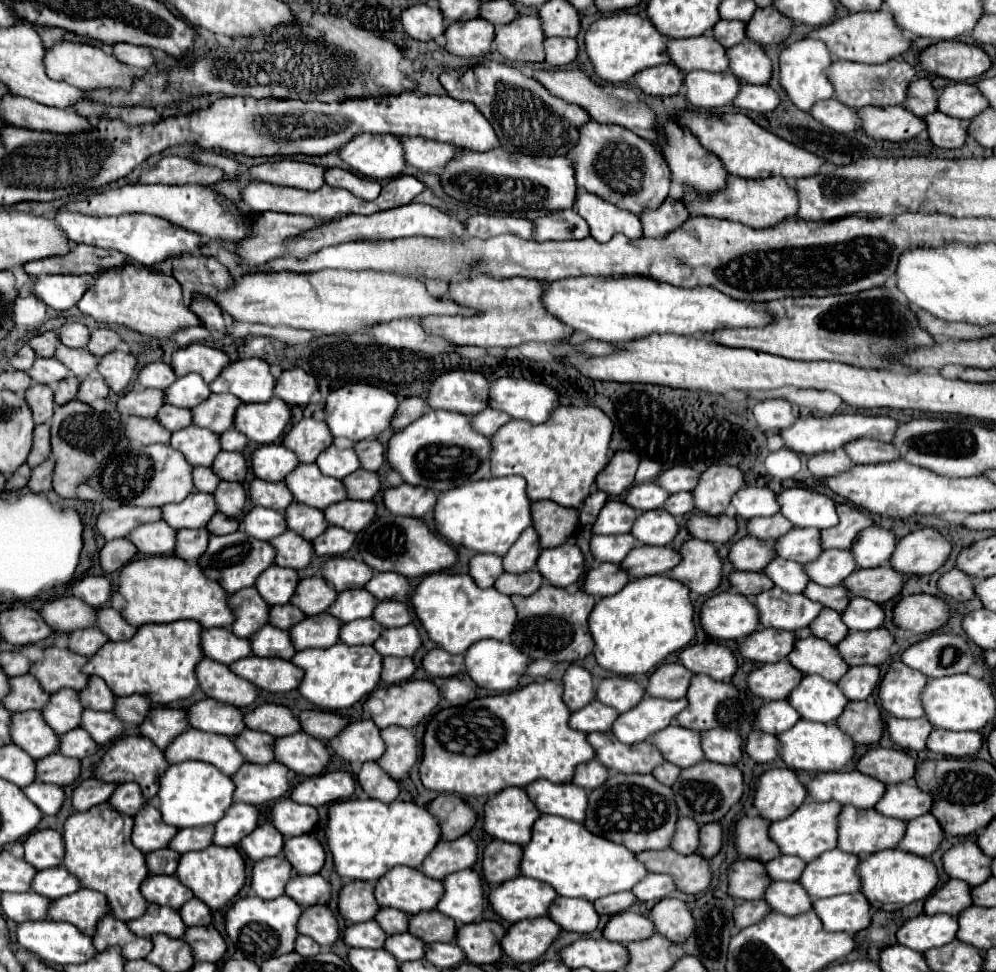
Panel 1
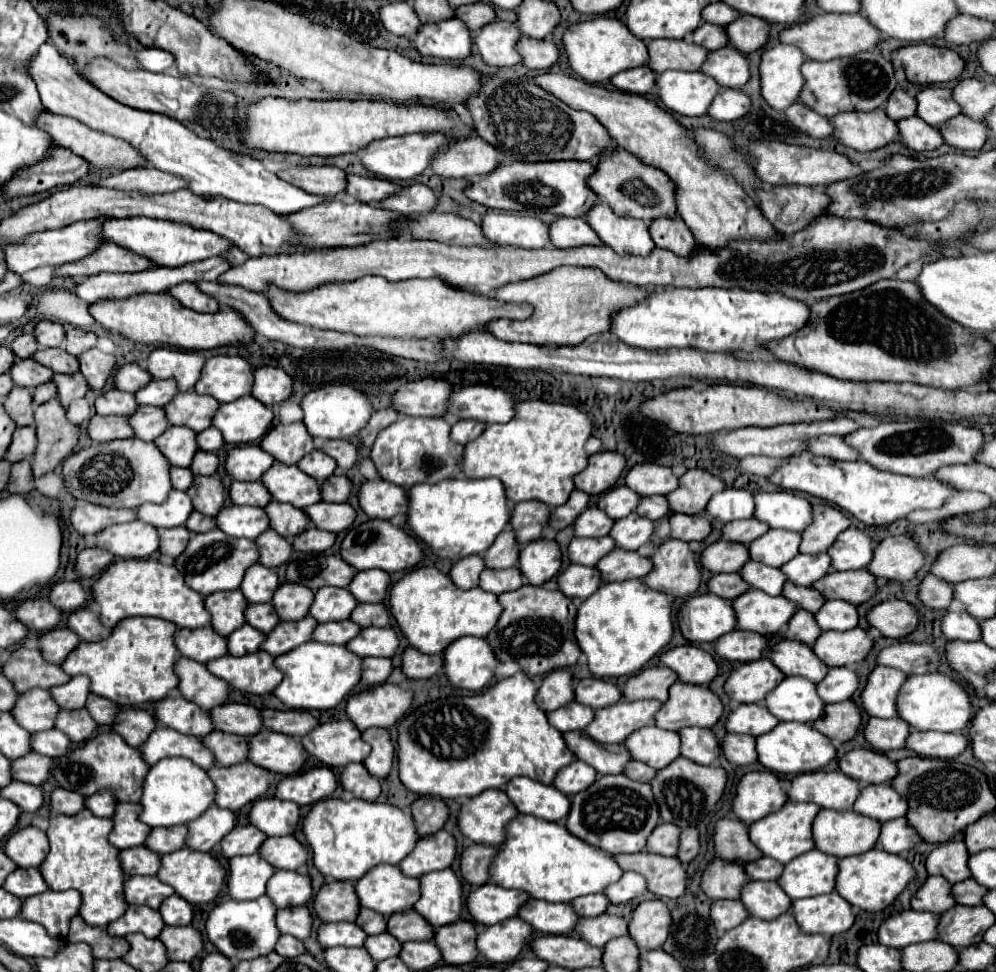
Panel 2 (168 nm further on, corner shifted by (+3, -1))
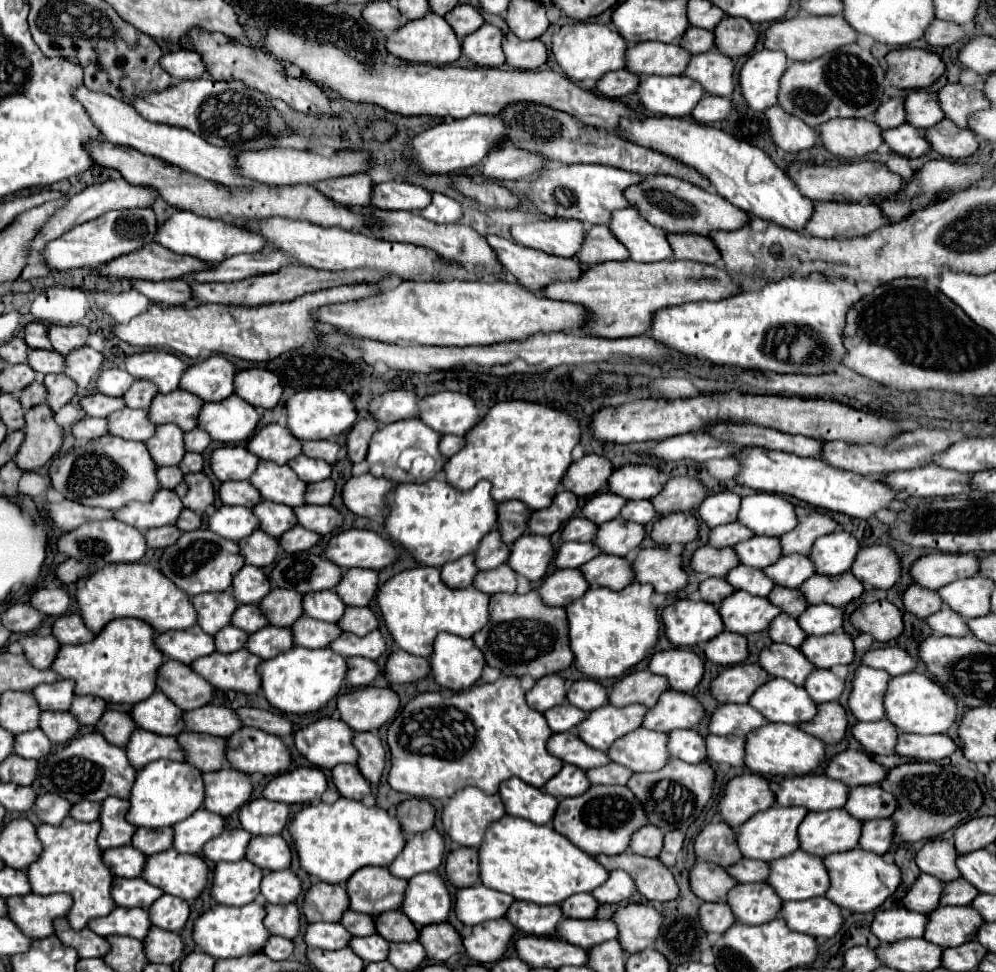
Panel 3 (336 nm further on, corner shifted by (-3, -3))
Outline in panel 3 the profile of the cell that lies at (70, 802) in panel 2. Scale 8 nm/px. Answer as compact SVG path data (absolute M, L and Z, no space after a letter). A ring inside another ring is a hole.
M43 794L43 796L37 796L37 802L35 802L35 814L41 822L45 824L61 824L65 816L69 816L69 810L71 810L71 804L57 796L57 794Z

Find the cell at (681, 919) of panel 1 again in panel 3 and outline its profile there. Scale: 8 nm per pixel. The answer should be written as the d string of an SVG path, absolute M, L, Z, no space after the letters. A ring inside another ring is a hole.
M627 904L617 908L613 922L619 930L617 940L621 948L633 954L645 948L653 948L663 920L661 914L649 904Z

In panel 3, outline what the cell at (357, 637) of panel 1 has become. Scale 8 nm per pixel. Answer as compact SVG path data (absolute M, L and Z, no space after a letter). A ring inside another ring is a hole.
M301 616L291 626L291 630L293 630L295 646L303 646L303 648L327 648L329 642L333 642L341 634L341 628L337 624L319 622L307 616Z

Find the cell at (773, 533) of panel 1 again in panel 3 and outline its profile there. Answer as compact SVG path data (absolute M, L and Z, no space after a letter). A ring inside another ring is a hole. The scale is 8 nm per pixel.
M731 522L731 524L723 524L723 526L717 526L709 532L709 546L715 546L715 548L725 548L725 546L735 546L737 542L741 540L747 540L755 536L749 528L741 526L739 522Z

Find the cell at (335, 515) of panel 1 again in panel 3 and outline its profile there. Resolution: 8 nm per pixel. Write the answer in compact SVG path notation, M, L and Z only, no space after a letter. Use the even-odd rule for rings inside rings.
M295 506L293 508L297 516L297 524L303 528L317 532L317 534L331 534L335 528L341 526L343 516L333 506Z

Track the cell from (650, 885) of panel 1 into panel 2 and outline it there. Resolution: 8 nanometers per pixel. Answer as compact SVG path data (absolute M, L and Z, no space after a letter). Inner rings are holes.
M625 872L623 878L615 884L611 884L605 894L609 896L609 900L613 904L621 904L621 902L629 902L633 898L639 898L647 892L647 880L643 880L643 876L635 874L635 872Z

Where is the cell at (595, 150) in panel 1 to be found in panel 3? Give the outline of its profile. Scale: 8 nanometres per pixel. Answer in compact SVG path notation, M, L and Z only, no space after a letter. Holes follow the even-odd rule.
M645 176L645 180L637 186L631 186L625 196L653 226L671 234L691 232L709 236L717 230L733 232L749 224L749 214L745 214L745 210L737 210L737 206L725 202L725 198L719 194L709 194L707 190L673 176Z

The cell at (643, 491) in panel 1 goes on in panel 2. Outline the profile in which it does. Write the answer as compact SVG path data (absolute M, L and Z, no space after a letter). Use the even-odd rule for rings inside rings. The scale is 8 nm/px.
M617 486L611 488L601 500L599 500L599 508L605 510L613 520L619 520L623 516L629 516L631 512L635 512L635 508L639 506L641 496L637 492L631 492L631 488L625 486Z

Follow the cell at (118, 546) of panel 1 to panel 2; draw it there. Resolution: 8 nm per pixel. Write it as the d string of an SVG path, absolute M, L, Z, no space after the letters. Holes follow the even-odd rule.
M85 548L83 552L79 552L75 568L81 576L99 576L113 560L115 556L111 556L111 552L103 548Z

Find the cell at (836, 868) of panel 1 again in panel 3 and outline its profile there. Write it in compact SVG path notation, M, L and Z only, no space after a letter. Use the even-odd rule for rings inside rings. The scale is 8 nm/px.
M795 850L785 858L769 864L769 878L765 880L781 900L807 900L823 896L829 888L829 876L819 856Z

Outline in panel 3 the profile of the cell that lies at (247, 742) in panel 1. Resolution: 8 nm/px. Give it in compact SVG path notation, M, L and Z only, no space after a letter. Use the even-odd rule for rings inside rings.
M181 732L177 734L177 742L185 746L185 762L197 766L201 772L215 772L221 770L225 762L225 740L215 738L209 734L197 732Z

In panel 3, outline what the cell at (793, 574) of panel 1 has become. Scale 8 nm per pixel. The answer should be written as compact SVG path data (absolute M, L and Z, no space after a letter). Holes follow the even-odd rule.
M735 566L725 580L735 588L735 590L745 590L753 596L767 596L771 588L775 586L761 570L749 568L749 566Z

